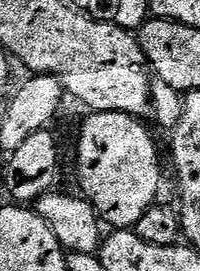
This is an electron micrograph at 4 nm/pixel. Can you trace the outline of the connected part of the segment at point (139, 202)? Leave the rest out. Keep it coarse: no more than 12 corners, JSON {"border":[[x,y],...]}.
{"border":[[94,112],[80,191],[110,229],[160,197],[161,156],[136,116]]}

